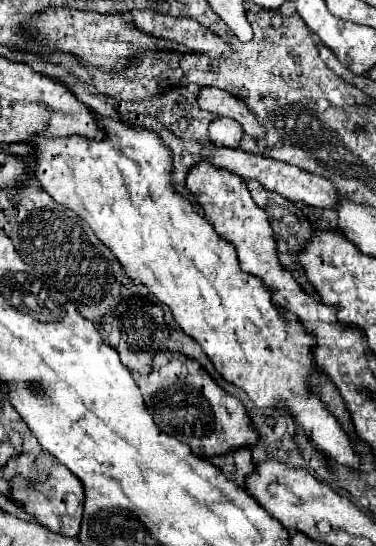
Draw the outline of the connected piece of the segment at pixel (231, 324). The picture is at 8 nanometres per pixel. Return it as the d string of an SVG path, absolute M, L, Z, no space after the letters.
M94 112L98 128L104 132L102 140L90 140L84 136L66 136L66 138L48 138L32 134L28 146L34 150L34 178L40 186L62 206L74 210L96 236L112 250L120 260L126 274L144 284L160 302L164 302L176 320L176 324L192 336L206 356L214 362L214 368L232 384L242 388L254 406L286 406L298 424L306 430L314 446L326 452L340 464L358 468L358 456L350 446L350 438L340 428L336 418L322 406L318 396L308 392L308 374L314 370L312 348L316 340L304 330L294 314L284 312L274 304L268 288L238 266L234 246L214 232L212 224L204 218L202 208L192 204L188 198L180 196L174 190L172 172L174 160L172 150L160 140L160 136L144 126L136 126L124 120L112 120Z

